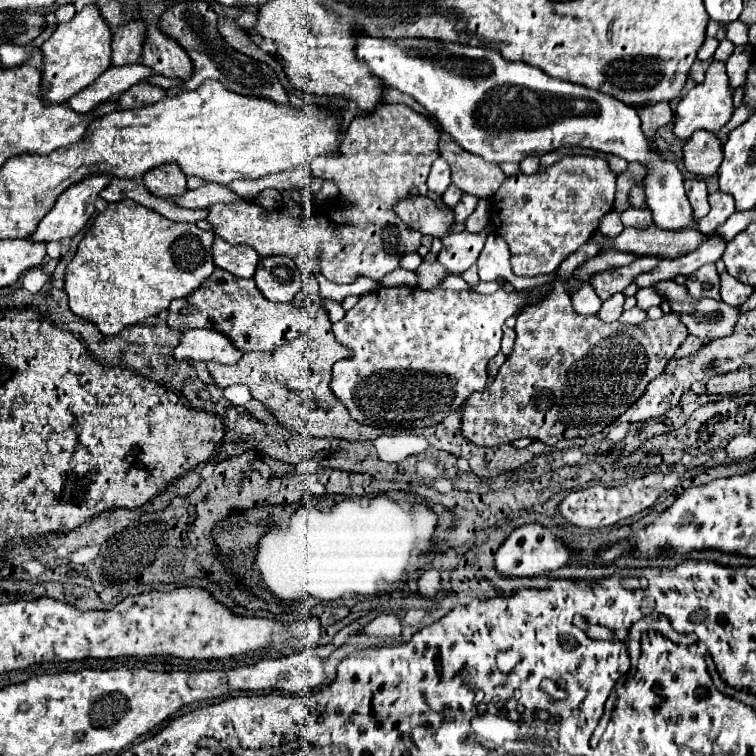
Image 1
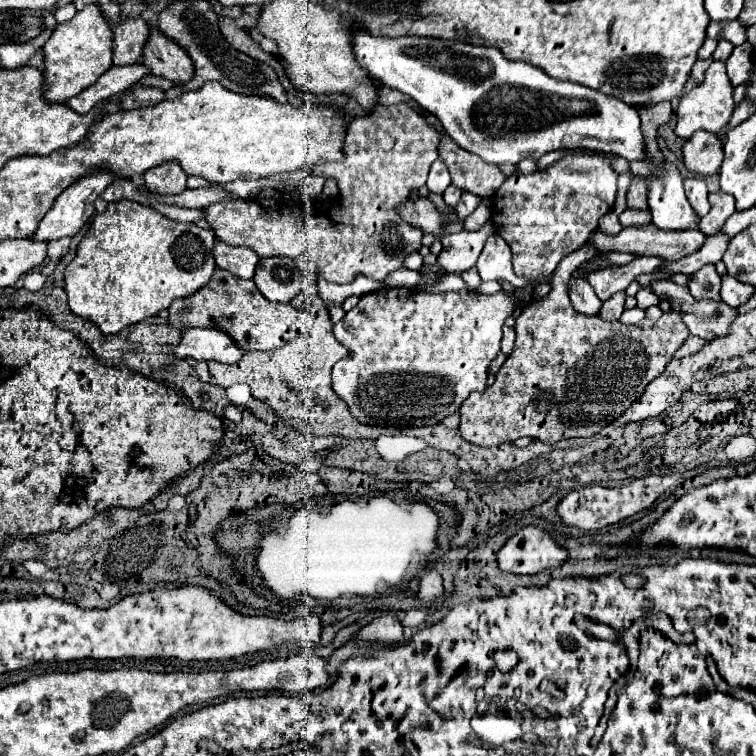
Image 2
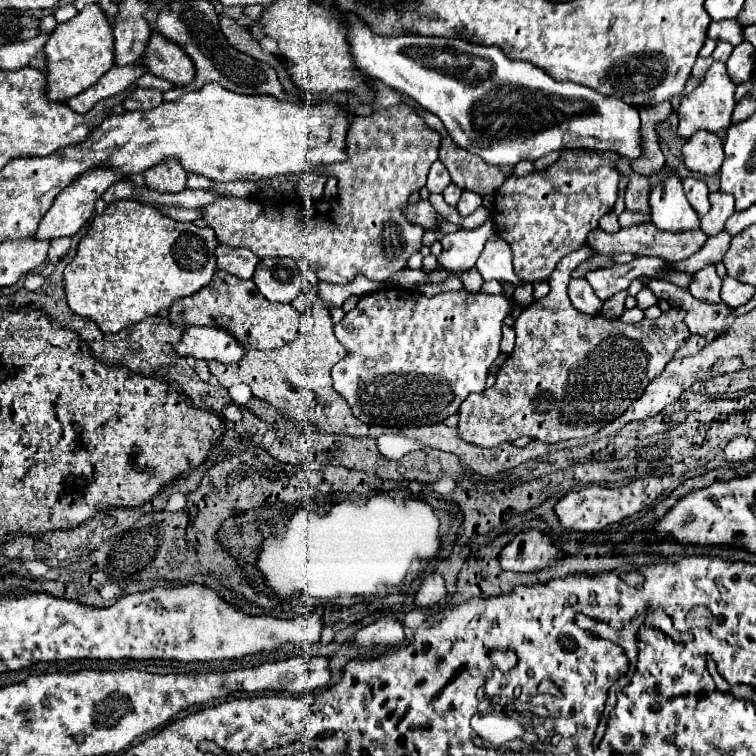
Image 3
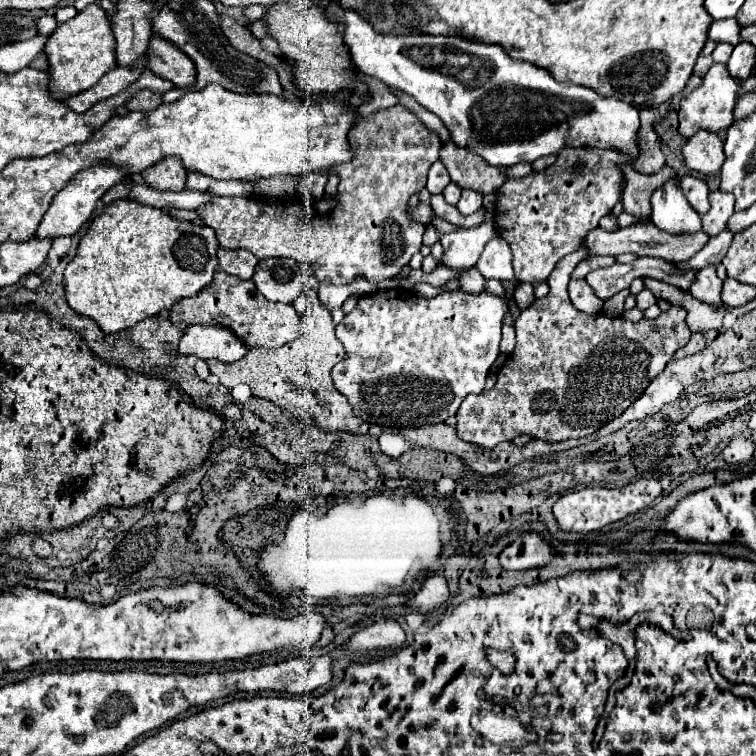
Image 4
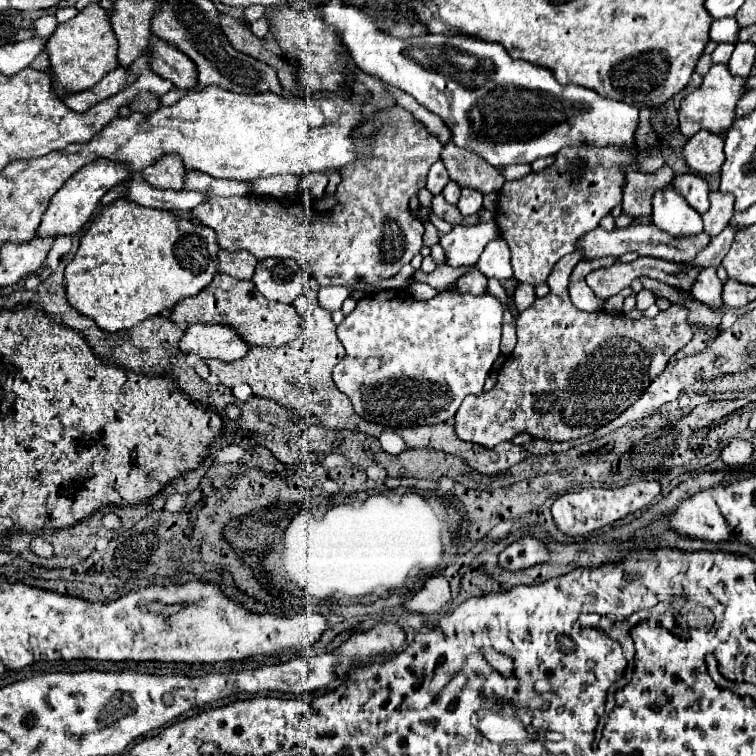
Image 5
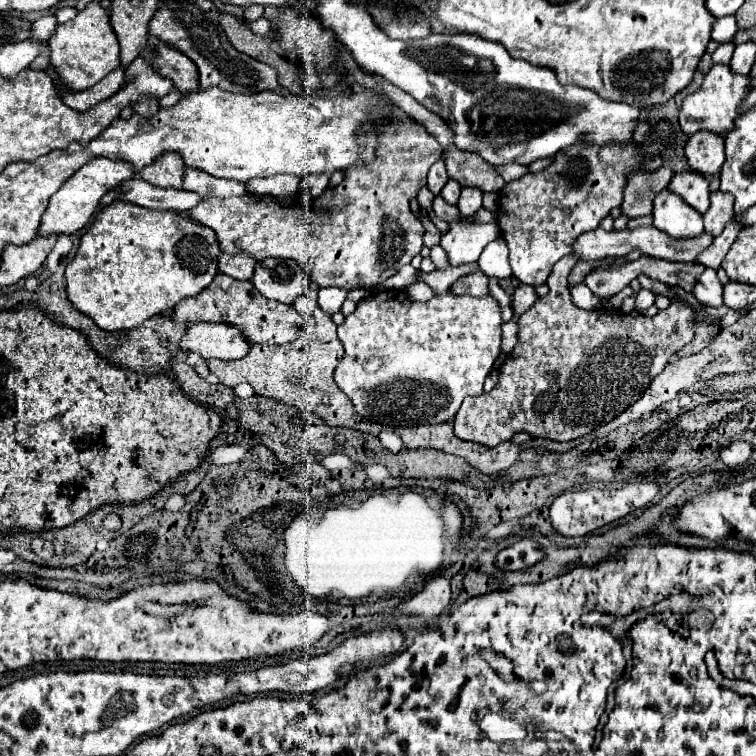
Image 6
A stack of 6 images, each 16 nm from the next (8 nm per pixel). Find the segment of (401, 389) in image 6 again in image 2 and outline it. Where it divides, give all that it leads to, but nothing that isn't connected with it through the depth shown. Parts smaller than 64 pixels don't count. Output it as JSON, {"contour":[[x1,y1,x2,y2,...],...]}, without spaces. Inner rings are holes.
{"contour":[[380,288,376,292,364,294,360,296,360,302,344,316,344,320,334,324,334,336,336,340,348,348,348,356,340,362,334,364,332,368,332,390,336,392,336,396,340,396,340,400,346,402,350,414,362,422,362,424,370,424,370,426,384,426,384,428,414,428,414,426,432,426,442,422,448,414,454,414,462,402,472,394,472,392,482,392,486,388,486,378,488,378,488,364,496,358,496,354,500,352,500,338,502,338,502,324,508,316,512,316,514,312,518,312,520,308,524,308,526,302,524,298,518,298,516,292,506,294,504,290,496,292,496,294,478,294,478,292,468,292,468,290,460,290,460,292,424,292,424,290,414,290,412,288]]}

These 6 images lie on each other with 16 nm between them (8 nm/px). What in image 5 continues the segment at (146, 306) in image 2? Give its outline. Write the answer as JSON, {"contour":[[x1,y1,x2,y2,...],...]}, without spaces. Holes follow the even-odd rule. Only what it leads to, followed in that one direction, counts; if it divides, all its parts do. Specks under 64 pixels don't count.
{"contour":[[116,200,92,220,74,260,66,266,66,298,76,312,92,318,104,332,132,328,206,288,218,270,218,248,216,234,208,226]]}

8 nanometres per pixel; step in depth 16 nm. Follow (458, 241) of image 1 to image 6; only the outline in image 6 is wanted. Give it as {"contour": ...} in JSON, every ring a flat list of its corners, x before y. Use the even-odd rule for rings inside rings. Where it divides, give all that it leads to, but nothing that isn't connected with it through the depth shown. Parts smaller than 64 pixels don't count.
{"contour":[[452,222,450,232,446,232,440,240,440,246,446,250,450,266,474,264,484,246,498,238,498,226,490,224,490,230,482,230,478,224,466,222]]}

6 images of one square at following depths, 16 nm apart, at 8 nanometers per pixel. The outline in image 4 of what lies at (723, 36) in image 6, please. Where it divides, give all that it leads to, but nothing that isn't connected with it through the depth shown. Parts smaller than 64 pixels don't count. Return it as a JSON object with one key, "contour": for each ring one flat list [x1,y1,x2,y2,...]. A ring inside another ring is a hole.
{"contour":[[730,18,730,20,718,20,710,26,708,30,708,38,714,40,714,42,730,42,730,44,740,44,742,38,740,38,740,24]]}

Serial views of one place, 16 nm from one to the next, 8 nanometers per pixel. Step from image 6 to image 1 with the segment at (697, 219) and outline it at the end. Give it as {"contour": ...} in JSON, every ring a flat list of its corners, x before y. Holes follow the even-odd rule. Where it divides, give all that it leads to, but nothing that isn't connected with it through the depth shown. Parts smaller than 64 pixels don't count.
{"contour":[[360,36,358,46,358,60,368,64,370,70,384,78,384,82,400,92,410,94,416,98,432,116,438,118,442,128,454,136,454,140,468,152,482,156,488,162,520,162,528,156,544,156,554,152,562,146,584,146,598,152,620,156,628,162,638,162,646,166,644,176,644,194,646,206,654,214,654,222,662,230,682,230,682,228,696,228,692,220,692,208,684,192,684,176,680,174,676,162,658,154,648,138,640,128,640,118,634,106,628,106,608,94,602,94,594,88,584,88,572,82,556,80,524,62,506,62,500,52,494,48,468,48,462,44,448,44,438,40,376,40,370,36]]}

